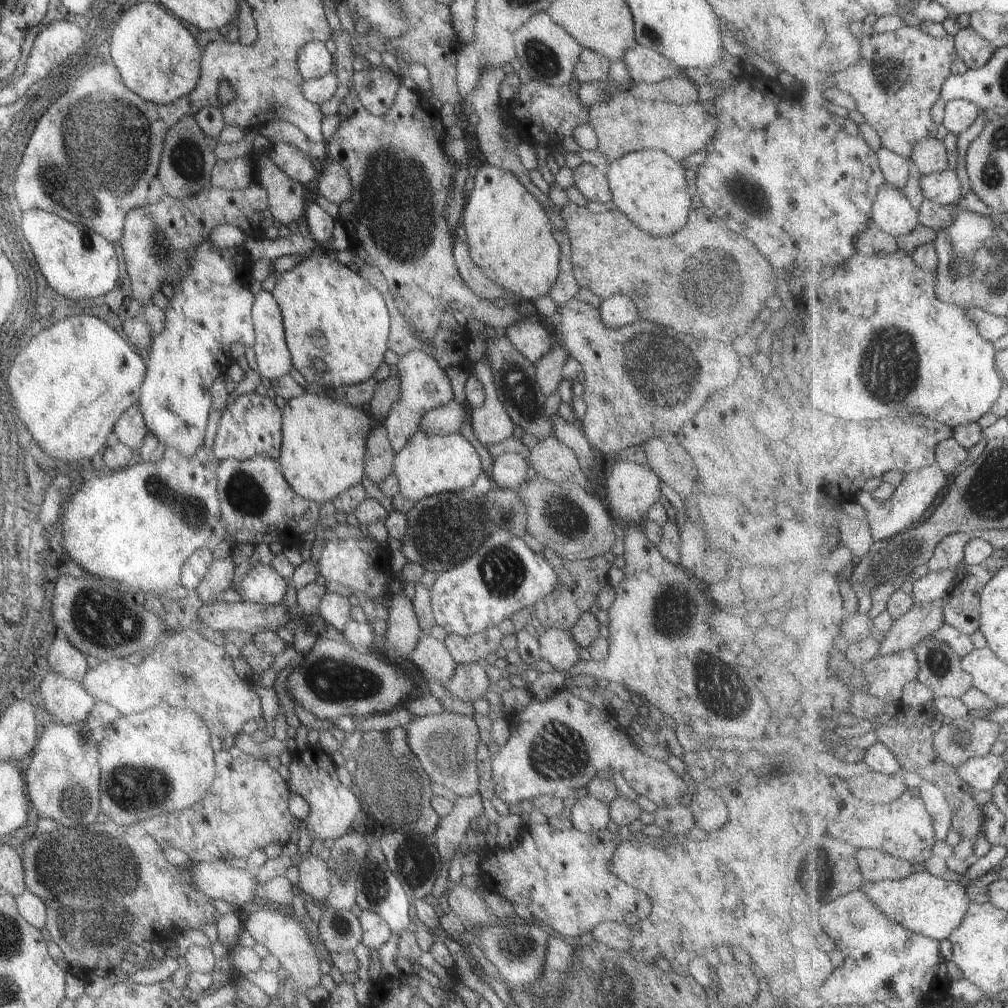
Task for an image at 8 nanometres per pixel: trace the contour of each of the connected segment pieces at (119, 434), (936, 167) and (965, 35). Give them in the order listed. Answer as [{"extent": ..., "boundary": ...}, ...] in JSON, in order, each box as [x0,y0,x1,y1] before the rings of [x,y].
[{"extent":[112,405,147,450],"boundary":[[[136,405],[129,406],[121,413],[112,431],[119,443],[123,443],[131,450],[138,450],[147,430]]]},{"extent":[910,138,949,175],"boundary":[[[937,138],[920,140],[913,149],[910,159],[914,168],[922,175],[946,171],[949,162],[945,144]]]},{"extent":[956,24,996,69],"boundary":[[[970,24],[956,34],[956,49],[959,58],[963,59],[970,69],[983,68],[996,51]]]}]

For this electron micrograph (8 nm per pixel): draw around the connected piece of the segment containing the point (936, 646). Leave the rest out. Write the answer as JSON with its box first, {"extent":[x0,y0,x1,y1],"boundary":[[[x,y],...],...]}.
{"extent":[915,634,974,698],"boundary":[[[936,634],[926,637],[915,648],[920,664],[920,673],[916,680],[927,685],[933,692],[935,698],[952,696],[961,698],[971,687],[974,686],[973,677],[963,670],[962,658],[946,642],[940,641]]]}

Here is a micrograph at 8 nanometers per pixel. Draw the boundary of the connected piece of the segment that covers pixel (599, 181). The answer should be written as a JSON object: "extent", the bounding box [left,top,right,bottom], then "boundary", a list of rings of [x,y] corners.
{"extent":[572,162,612,203],"boundary":[[[582,162],[572,170],[572,181],[580,193],[581,201],[606,203],[612,200],[606,176],[594,165]]]}

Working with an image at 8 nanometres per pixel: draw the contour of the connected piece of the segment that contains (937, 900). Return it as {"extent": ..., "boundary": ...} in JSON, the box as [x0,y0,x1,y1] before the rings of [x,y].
{"extent":[858,870,973,941],"boundary":[[[927,870],[914,872],[900,881],[864,881],[858,890],[863,891],[891,920],[938,941],[948,939],[962,925],[965,913],[973,904],[966,883],[936,877]]]}

